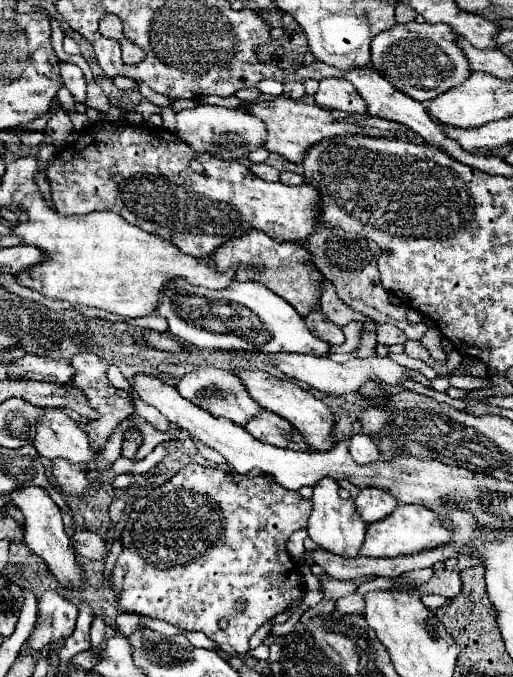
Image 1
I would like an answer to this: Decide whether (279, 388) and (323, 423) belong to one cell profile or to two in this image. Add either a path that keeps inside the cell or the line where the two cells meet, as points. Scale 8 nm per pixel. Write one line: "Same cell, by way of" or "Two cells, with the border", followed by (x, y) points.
Same cell, by way of (304, 410)

